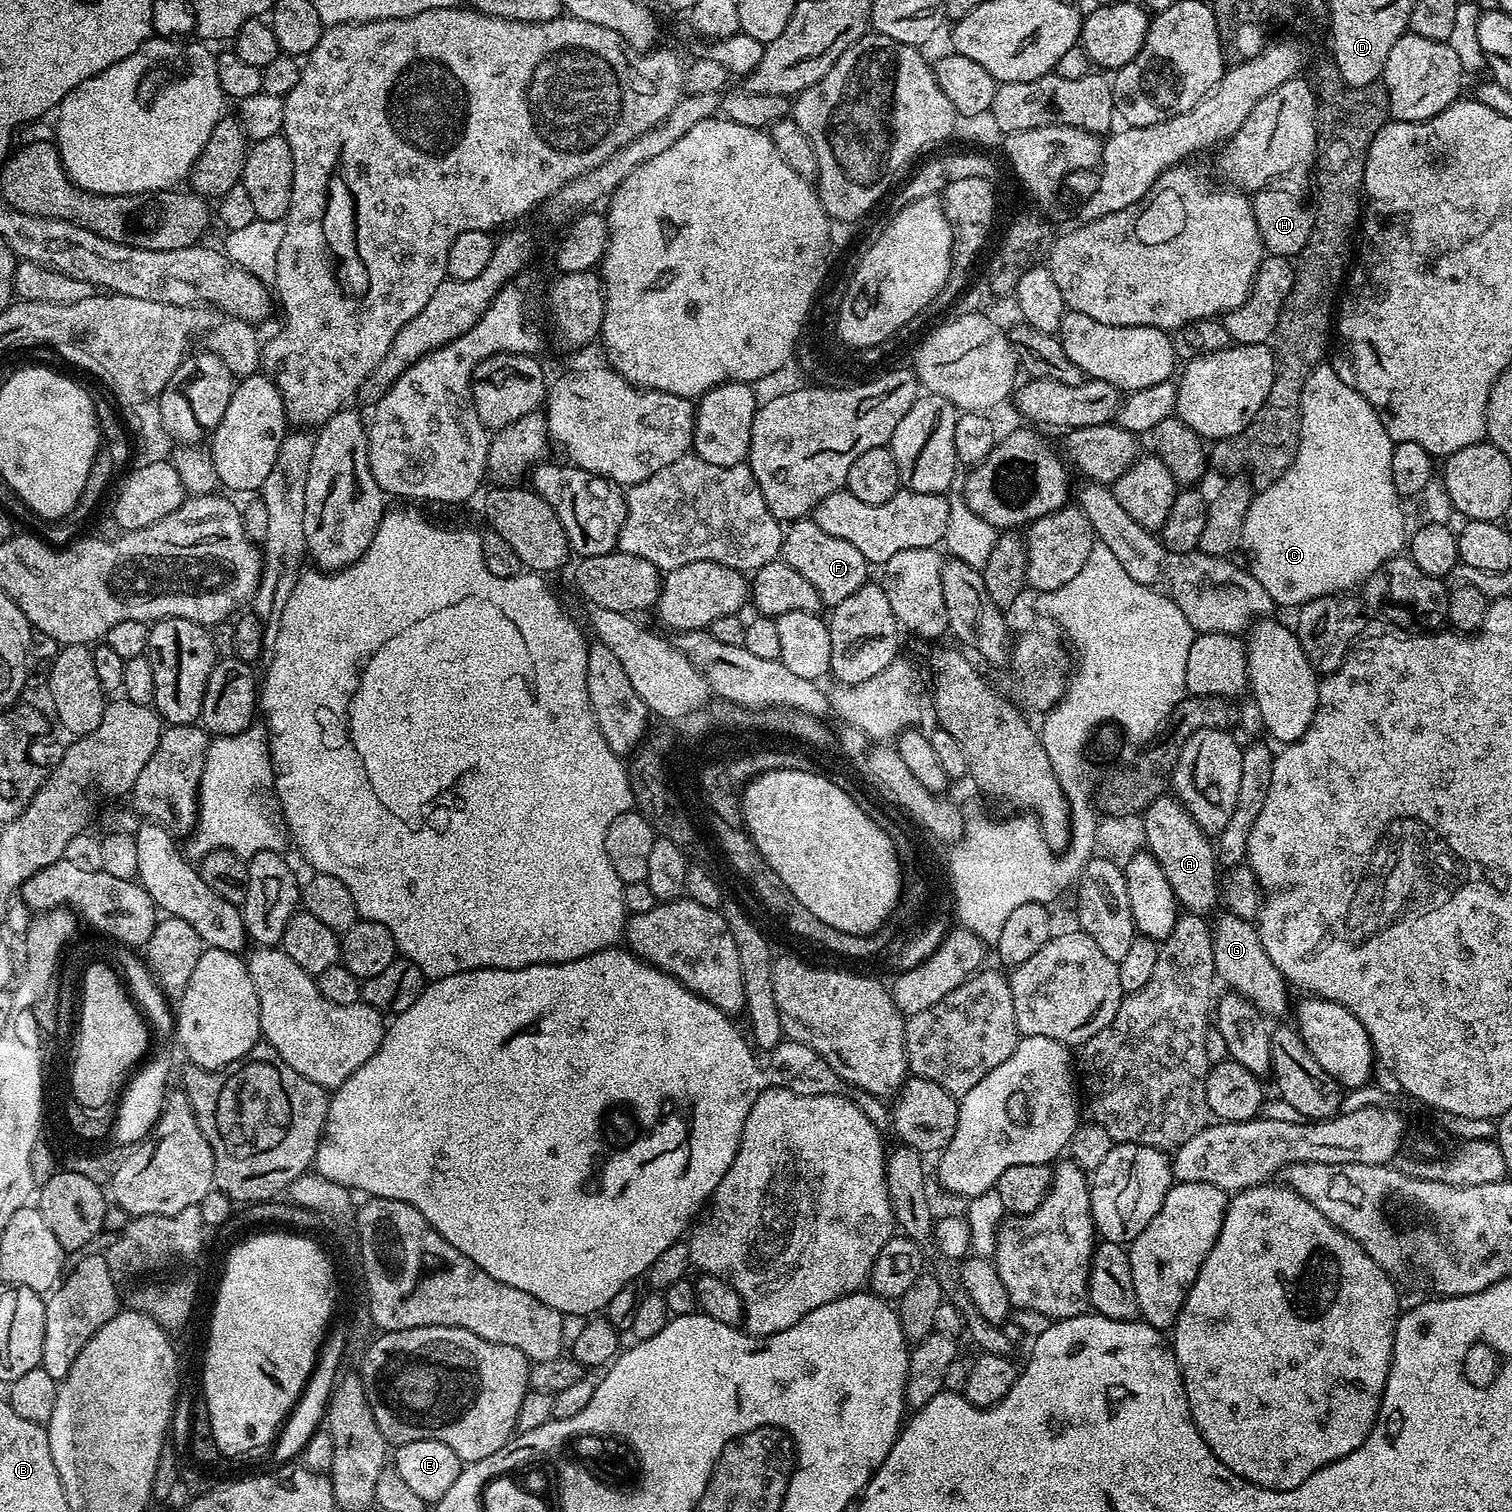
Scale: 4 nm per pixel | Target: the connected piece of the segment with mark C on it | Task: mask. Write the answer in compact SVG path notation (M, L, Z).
M1322 362L1313 372L1308 375L1302 386L1302 402L1300 403L1300 445L1296 451L1296 457L1291 466L1273 482L1268 488L1261 488L1255 493L1250 502L1250 510L1246 510L1246 522L1242 522L1242 548L1248 551L1252 557L1246 561L1254 578L1266 586L1266 594L1270 594L1273 605L1284 608L1299 609L1300 605L1306 604L1314 598L1323 596L1335 596L1337 594L1348 594L1359 586L1363 580L1371 581L1380 567L1392 556L1399 556L1406 548L1406 532L1404 536L1404 508L1402 498L1394 490L1394 478L1390 474L1390 458L1394 442L1390 434L1386 434L1386 426L1382 426L1382 418L1342 378L1338 378L1335 367L1331 363Z

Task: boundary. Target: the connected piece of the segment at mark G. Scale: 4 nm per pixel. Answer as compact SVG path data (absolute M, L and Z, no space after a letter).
M1227 910L1221 912L1221 916L1217 920L1211 921L1214 966L1217 977L1221 981L1224 979L1231 991L1245 996L1264 1017L1284 1016L1287 1012L1289 1015L1290 985L1278 970L1278 966L1274 966L1274 962L1270 962L1270 958L1262 946L1259 927L1253 921L1238 918L1238 914L1233 912Z

